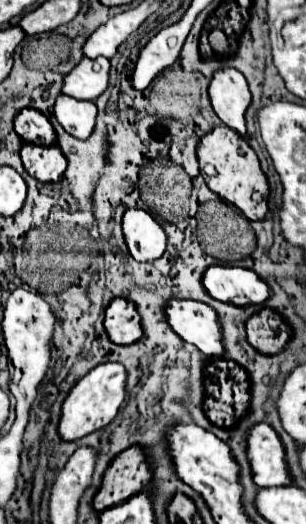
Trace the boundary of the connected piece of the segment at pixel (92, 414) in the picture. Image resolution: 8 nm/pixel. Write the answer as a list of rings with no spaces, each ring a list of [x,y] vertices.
[[[106,362],[96,368],[92,368],[64,398],[60,422],[58,422],[58,434],[66,442],[80,440],[96,430],[100,426],[106,426],[114,420],[118,414],[120,404],[124,402],[124,384],[126,384],[126,368],[118,362]]]

